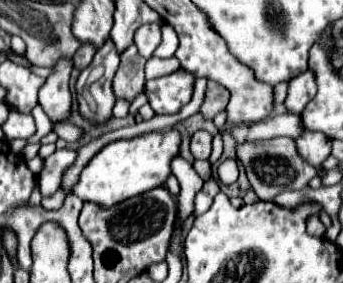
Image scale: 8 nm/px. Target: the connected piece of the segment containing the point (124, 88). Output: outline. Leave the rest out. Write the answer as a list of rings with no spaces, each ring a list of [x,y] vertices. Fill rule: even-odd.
[[[135,46],[127,48],[127,52],[121,54],[121,64],[113,78],[115,98],[125,98],[133,102],[143,92],[143,86],[145,86],[143,66],[145,66],[145,60],[139,56]]]

